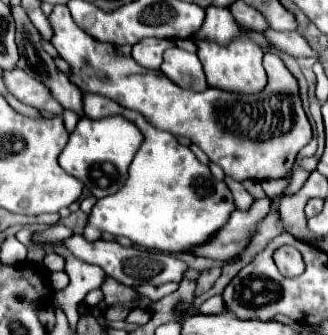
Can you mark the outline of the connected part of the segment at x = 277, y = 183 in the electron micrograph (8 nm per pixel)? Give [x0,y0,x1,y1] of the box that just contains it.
[261,179,289,199]

